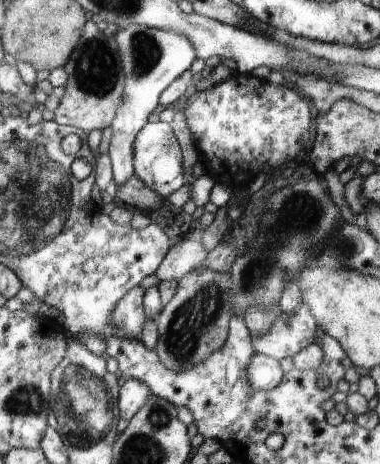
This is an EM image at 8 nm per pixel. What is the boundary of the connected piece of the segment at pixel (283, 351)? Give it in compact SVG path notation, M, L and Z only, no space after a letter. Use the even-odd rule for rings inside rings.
M300 289L300 304L297 305L296 310L294 312L280 312L277 316L277 319L273 322L273 325L269 328L267 333L261 334L259 337L252 336L252 345L253 345L253 353L255 354L263 354L270 358L275 358L276 360L281 361L281 359L285 359L285 357L293 357L297 352L300 352L301 349L307 347L315 343L316 335L318 331L318 323L315 321L310 309L307 307L306 303L303 301L303 297L301 297L301 289Z

